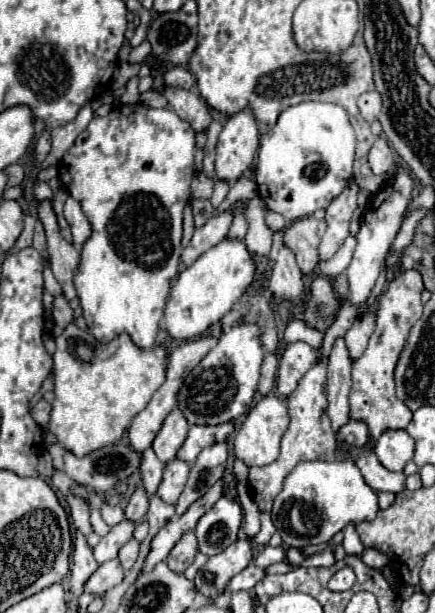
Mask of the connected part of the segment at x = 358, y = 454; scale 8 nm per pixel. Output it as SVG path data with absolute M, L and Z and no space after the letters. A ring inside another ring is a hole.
M349 448L347 454L361 470L365 482L377 490L377 492L393 492L399 494L405 490L405 480L407 474L405 472L391 472L387 470L375 456L375 452L371 450L363 450L363 448Z

